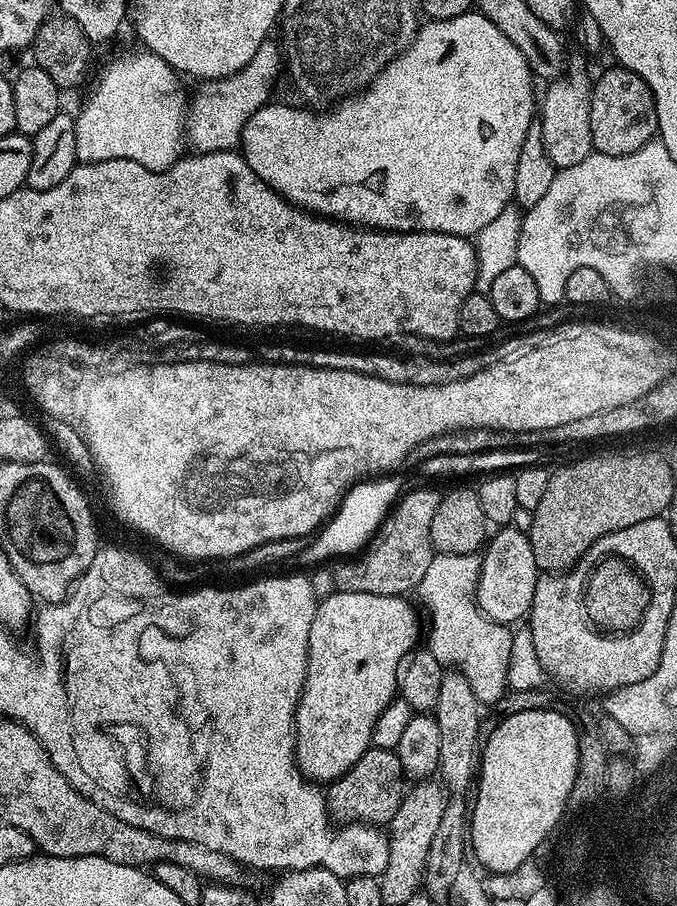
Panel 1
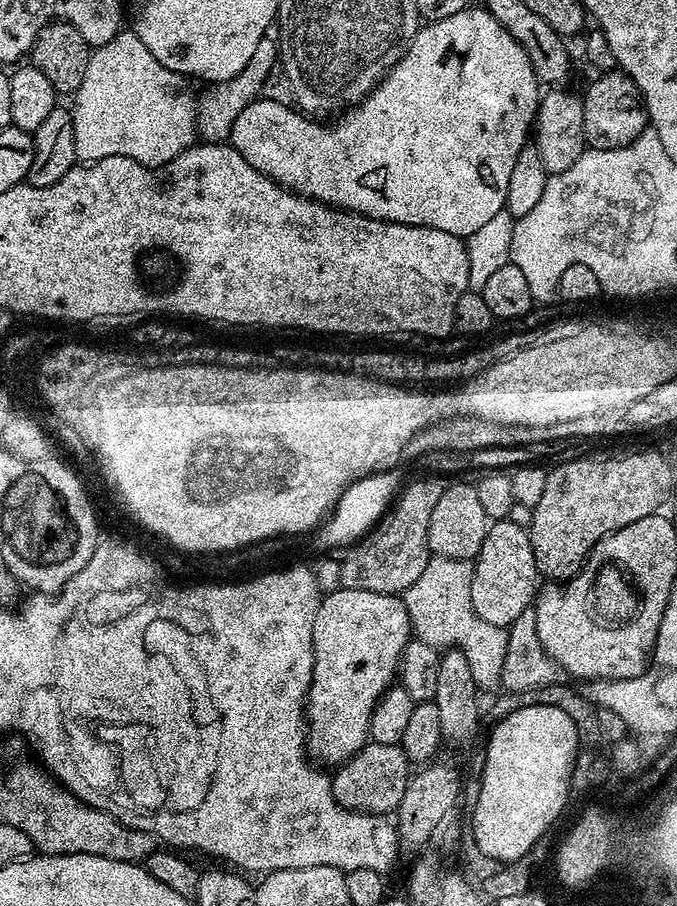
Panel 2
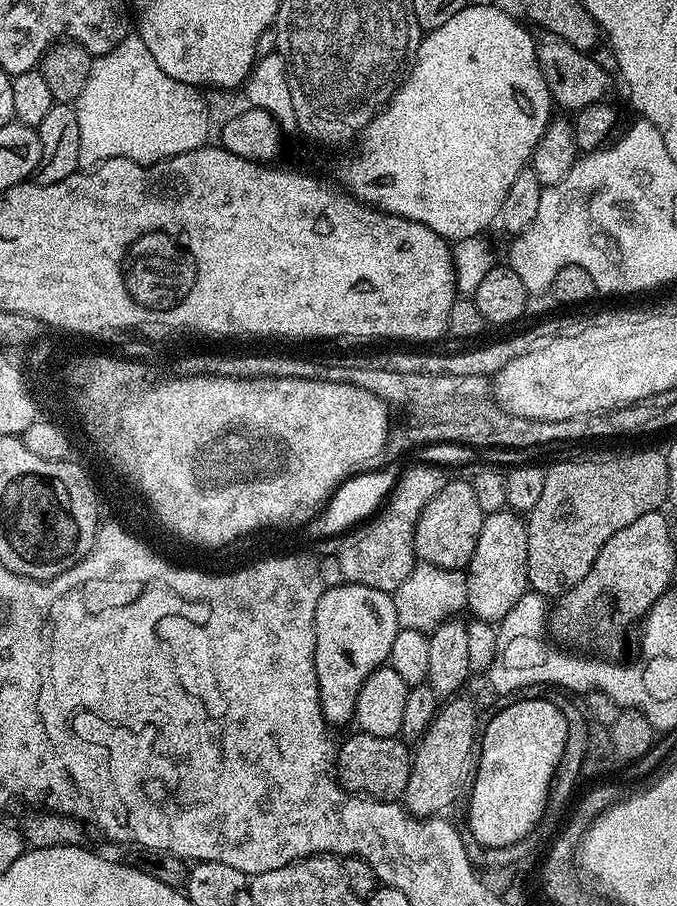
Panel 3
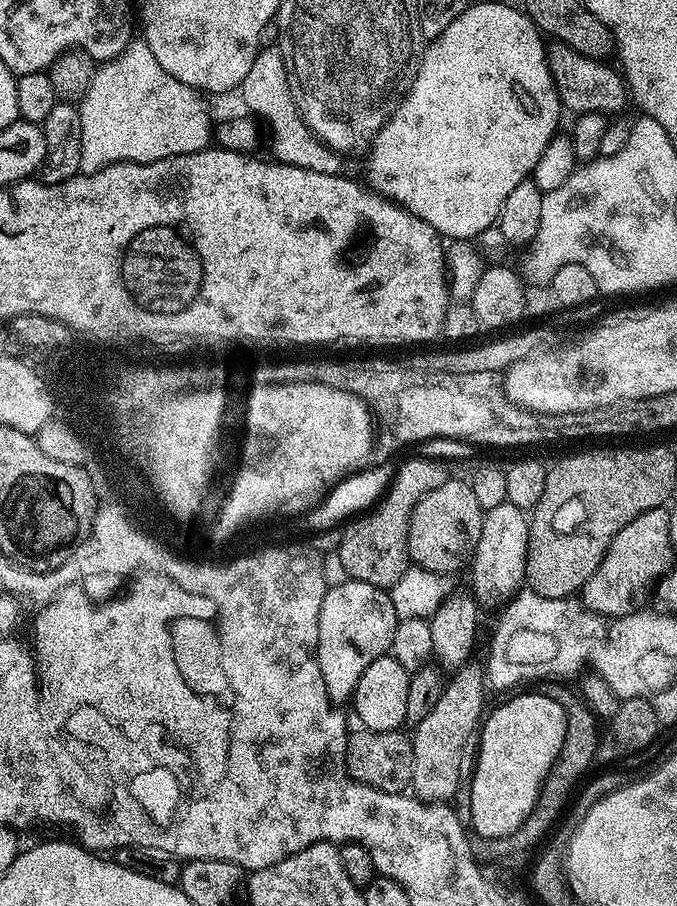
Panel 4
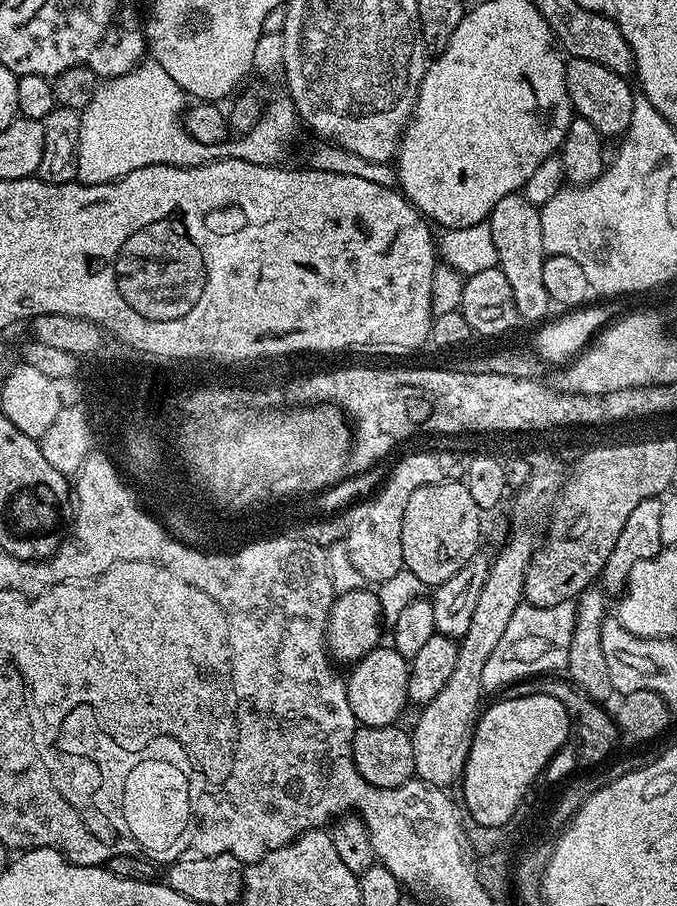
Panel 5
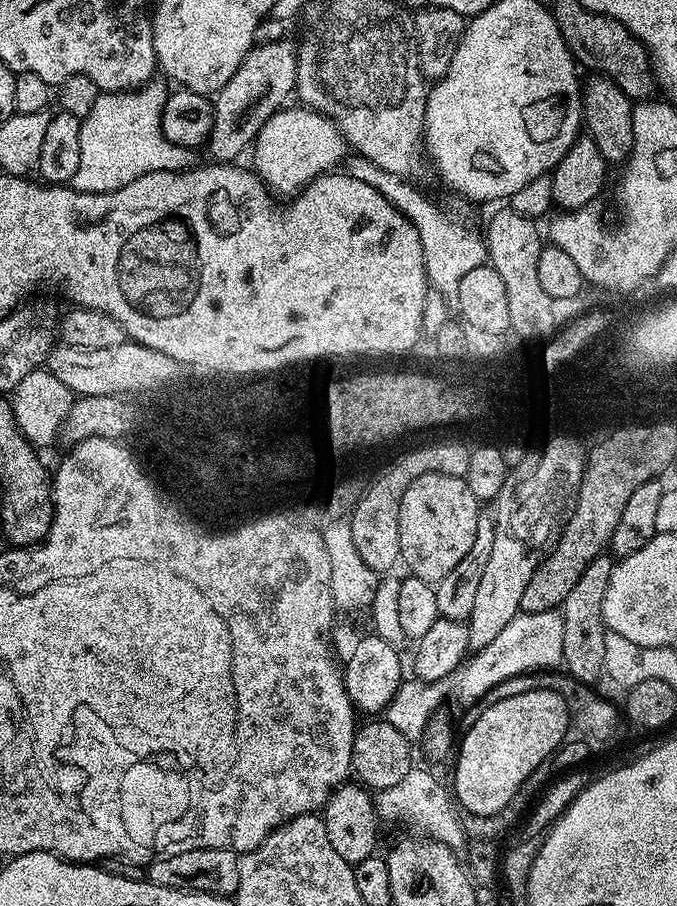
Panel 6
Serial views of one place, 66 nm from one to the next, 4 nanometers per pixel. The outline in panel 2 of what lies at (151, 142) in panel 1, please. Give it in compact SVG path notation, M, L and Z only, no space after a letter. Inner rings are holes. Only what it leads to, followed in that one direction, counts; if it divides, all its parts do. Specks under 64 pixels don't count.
M122 30L110 42L91 49L89 66L82 84L74 93L76 105L71 105L74 122L74 150L80 162L91 162L125 156L134 158L134 162L144 164L147 168L160 168L168 164L178 154L192 147L198 136L198 100L188 89L189 81L179 76L174 70L162 66L146 46L131 30Z

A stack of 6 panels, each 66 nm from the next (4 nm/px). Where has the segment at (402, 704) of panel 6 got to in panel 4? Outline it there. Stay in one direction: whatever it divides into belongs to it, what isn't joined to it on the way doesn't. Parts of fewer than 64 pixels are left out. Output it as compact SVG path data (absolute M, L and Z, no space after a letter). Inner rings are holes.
M521 587L503 605L504 613L496 624L496 633L492 636L492 645L488 648L488 660L486 659L487 687L519 689L524 686L519 684L524 684L527 680L544 682L549 678L568 678L564 676L572 676L577 671L576 676L584 668L582 667L584 662L587 663L591 657L588 636L604 637L608 629L608 620L605 617L587 612L578 601L576 598L542 598L540 594L534 594L531 588Z

